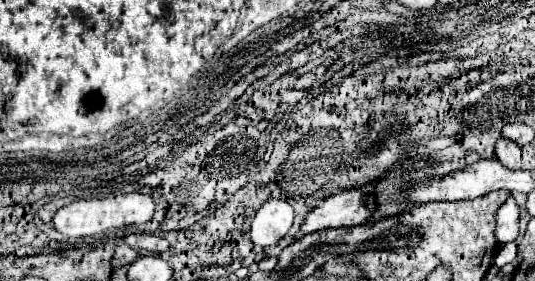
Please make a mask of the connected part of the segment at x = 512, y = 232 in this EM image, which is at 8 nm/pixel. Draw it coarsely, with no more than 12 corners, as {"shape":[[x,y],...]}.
{"shape":[[508,198],[498,210],[496,240],[514,242],[518,236],[518,206]]}

